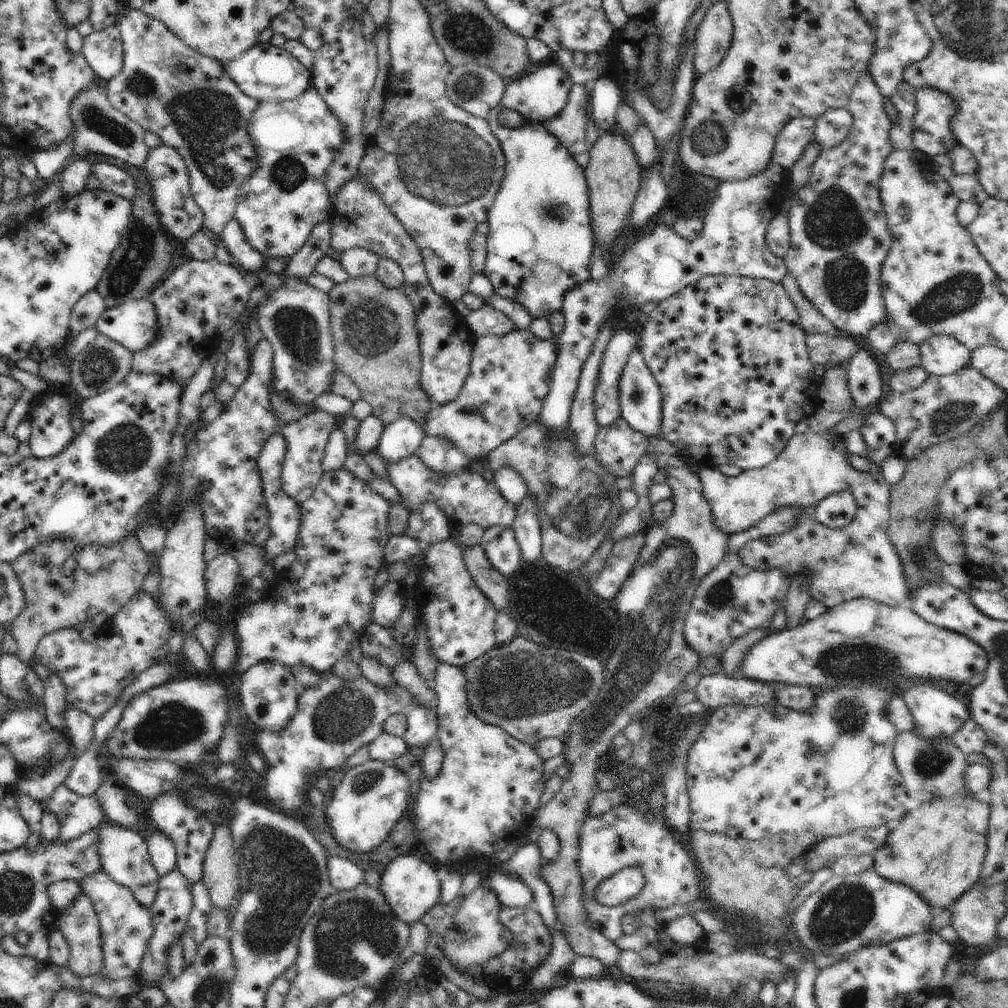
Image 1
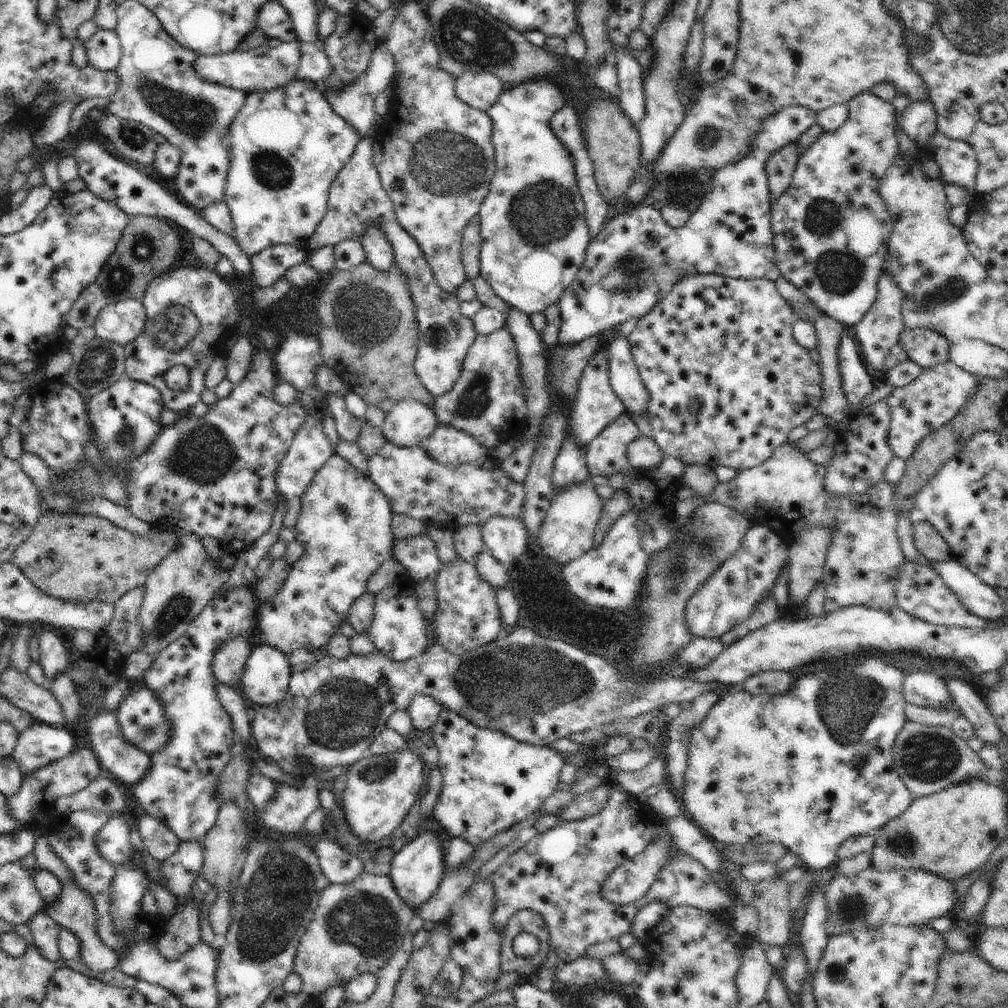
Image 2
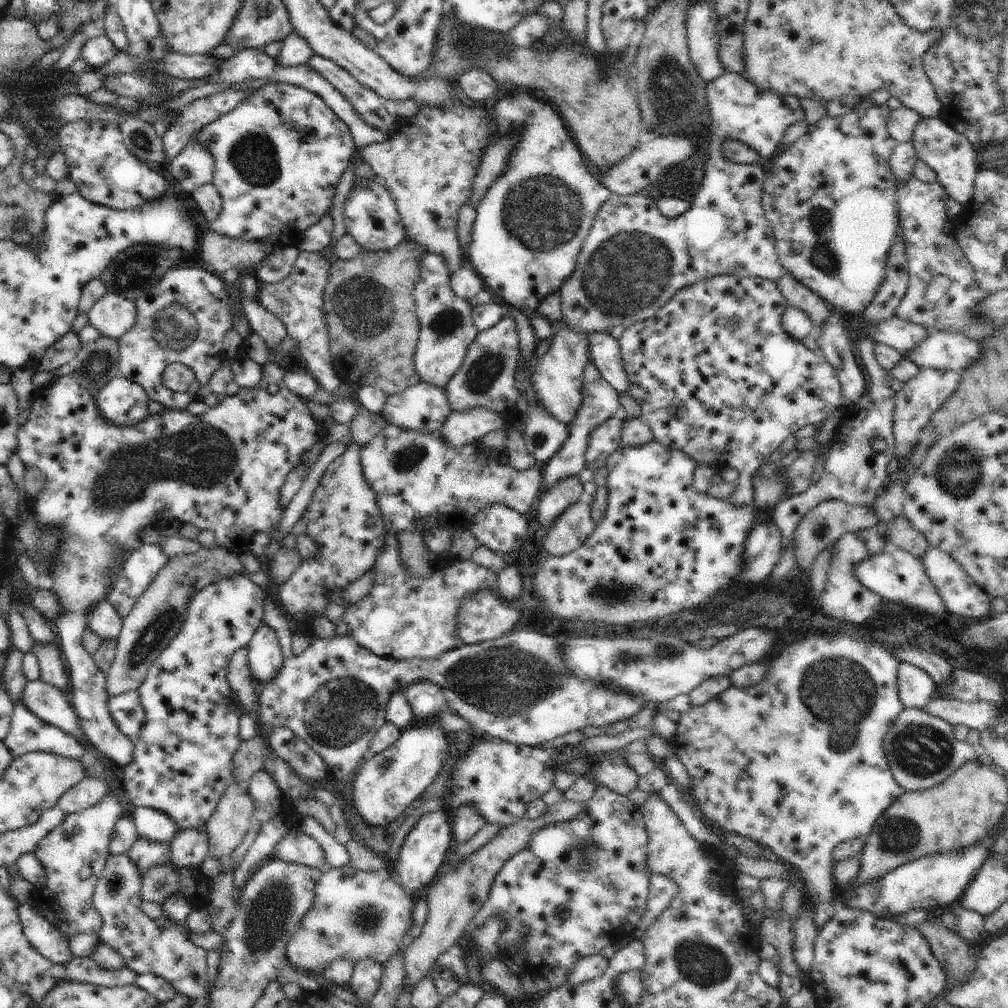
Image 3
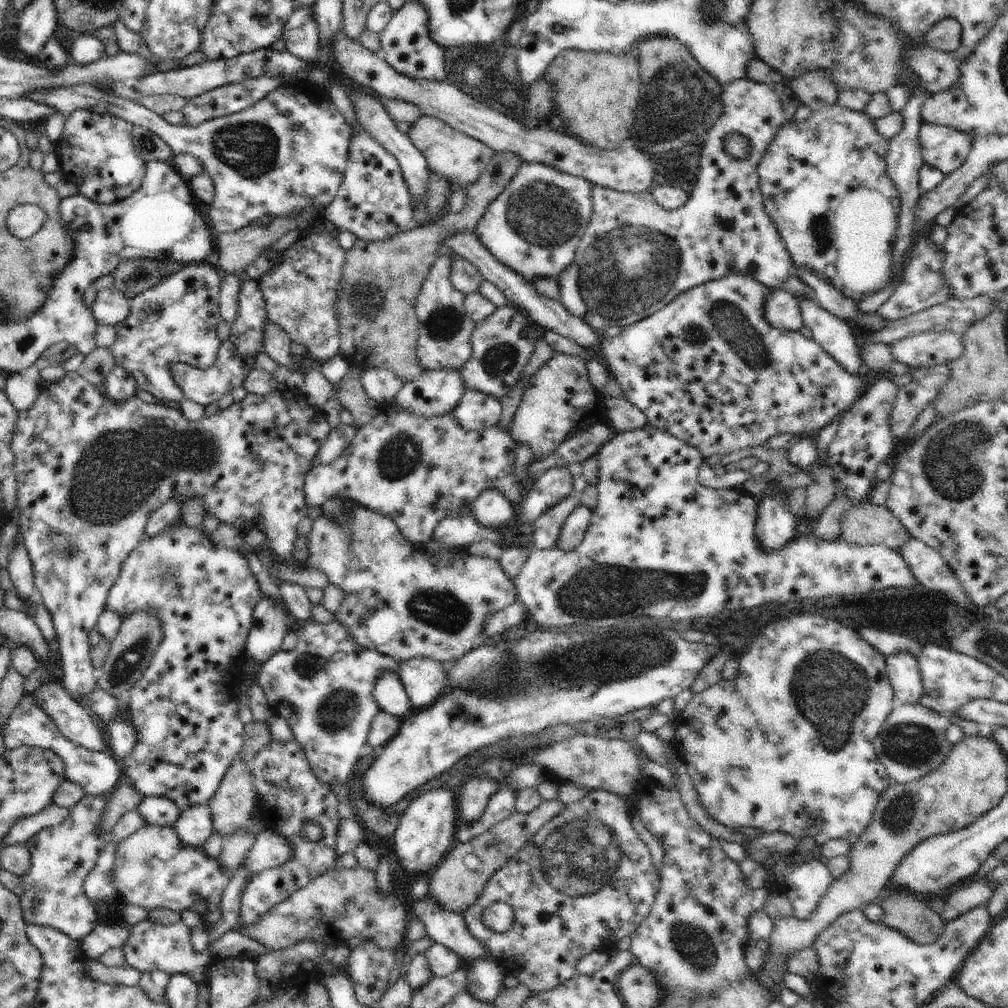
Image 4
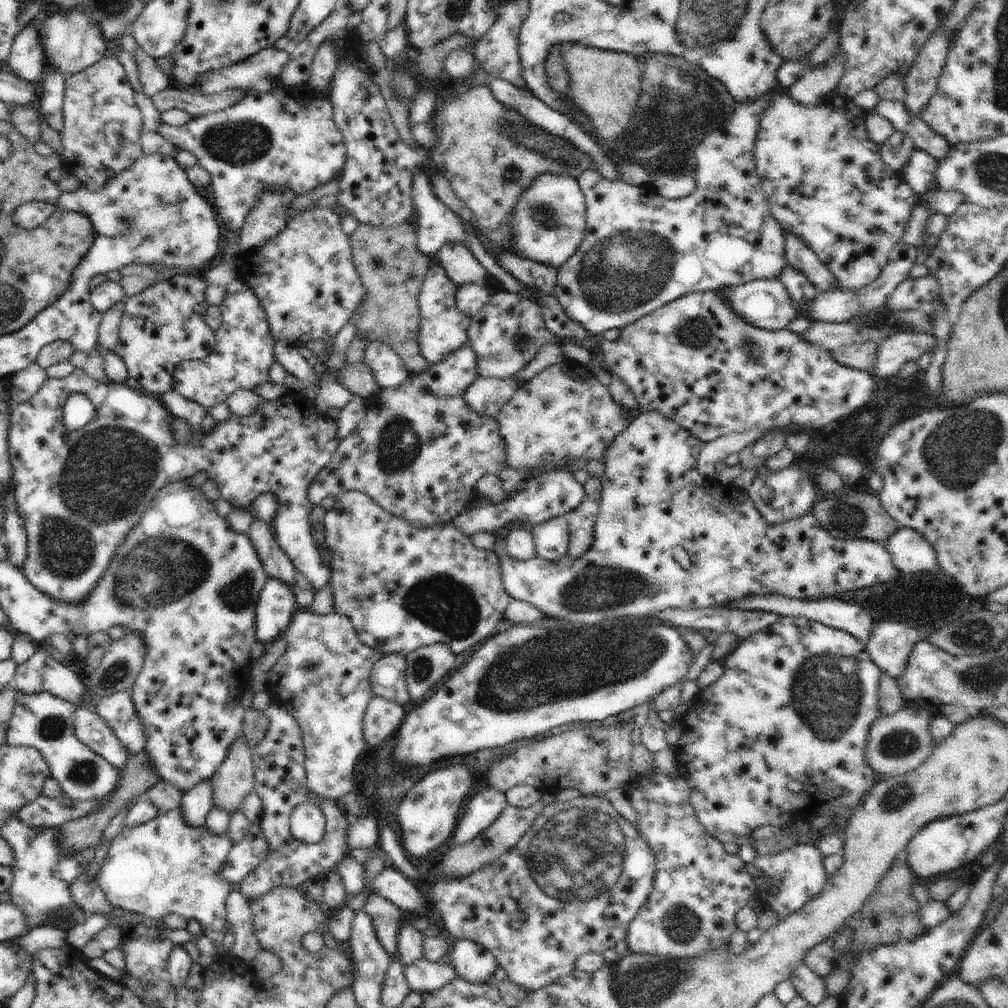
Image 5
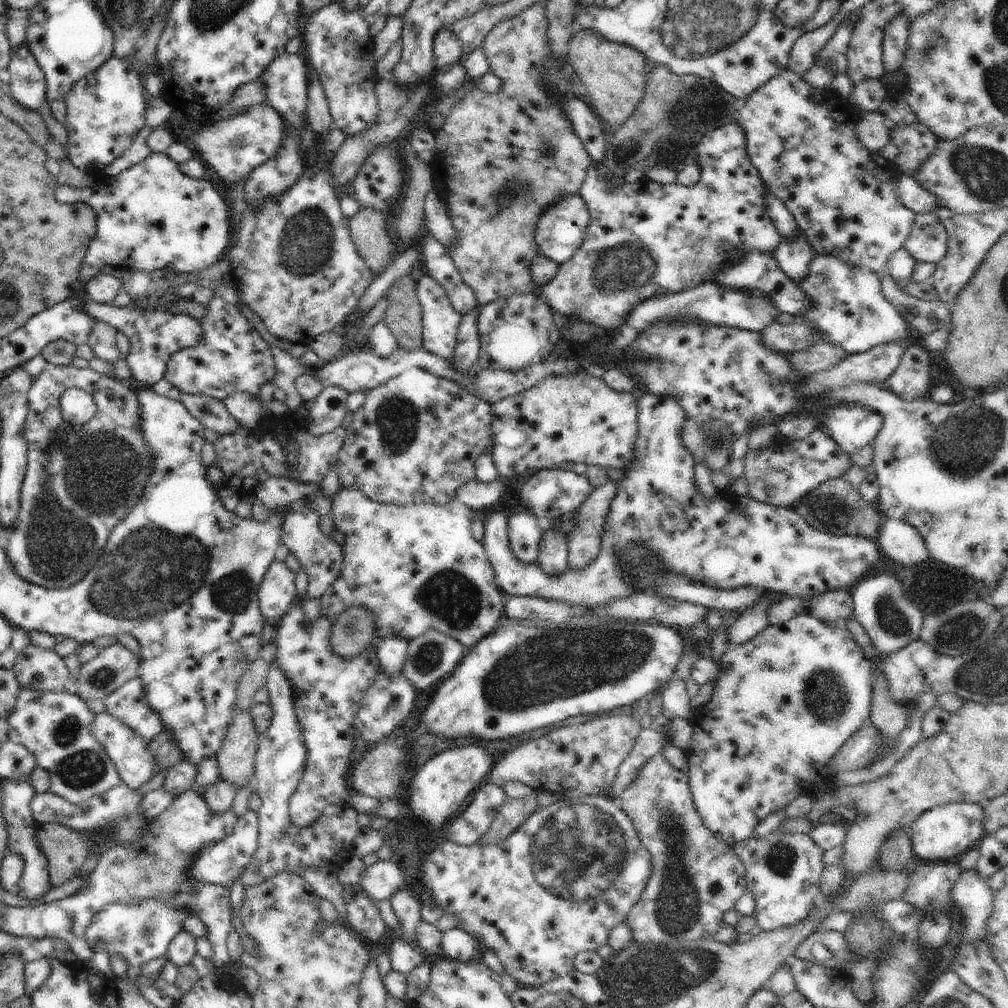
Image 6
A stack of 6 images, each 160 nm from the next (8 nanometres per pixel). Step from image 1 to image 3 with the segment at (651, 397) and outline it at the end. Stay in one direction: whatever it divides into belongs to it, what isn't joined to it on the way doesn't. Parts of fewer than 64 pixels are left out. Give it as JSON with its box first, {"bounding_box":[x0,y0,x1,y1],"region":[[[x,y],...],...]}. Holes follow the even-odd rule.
{"bounding_box":[589,332,630,394],"region":[[[591,332],[589,339],[589,360],[596,365],[596,368],[600,371],[600,374],[604,377],[604,380],[616,392],[620,394],[626,394],[629,391],[630,383],[629,376],[623,367],[623,360],[621,357],[620,345],[617,339],[614,339],[610,333]]]}

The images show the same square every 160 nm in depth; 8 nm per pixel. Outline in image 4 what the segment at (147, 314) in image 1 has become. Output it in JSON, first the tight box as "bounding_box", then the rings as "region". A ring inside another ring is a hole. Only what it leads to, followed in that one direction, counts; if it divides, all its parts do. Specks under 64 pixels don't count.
{"bounding_box":[91,287,132,327],"region":[[[107,287],[98,291],[91,310],[99,324],[118,327],[130,314],[131,305],[132,299],[128,299],[115,287]]]}

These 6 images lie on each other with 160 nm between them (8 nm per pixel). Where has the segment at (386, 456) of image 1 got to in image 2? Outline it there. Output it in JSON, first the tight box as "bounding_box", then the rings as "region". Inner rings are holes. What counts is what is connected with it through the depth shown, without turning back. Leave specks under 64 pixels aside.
{"bounding_box":[381,399,438,447],"region":[[[402,399],[386,415],[384,424],[381,426],[383,437],[399,447],[421,446],[421,442],[428,438],[438,426],[433,407],[416,399]]]}

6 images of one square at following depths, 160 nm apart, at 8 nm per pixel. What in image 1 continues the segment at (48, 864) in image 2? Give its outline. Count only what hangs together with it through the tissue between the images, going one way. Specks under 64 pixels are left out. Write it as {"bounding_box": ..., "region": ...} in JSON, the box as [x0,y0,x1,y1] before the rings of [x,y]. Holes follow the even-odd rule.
{"bounding_box":[55,893,104,977],"region":[[[81,893],[71,907],[61,913],[58,912],[55,926],[56,930],[60,930],[64,935],[70,949],[69,959],[66,962],[69,970],[77,977],[89,977],[100,973],[104,966],[101,947],[103,941],[100,936],[99,918],[90,897]]]}

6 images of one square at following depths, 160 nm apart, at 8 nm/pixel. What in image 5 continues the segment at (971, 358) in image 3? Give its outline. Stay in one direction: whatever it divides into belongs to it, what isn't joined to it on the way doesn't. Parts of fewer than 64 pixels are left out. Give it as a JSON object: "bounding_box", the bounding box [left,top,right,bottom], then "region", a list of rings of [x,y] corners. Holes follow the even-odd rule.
{"bounding_box":[872,328,936,378],"region":[[[903,328],[879,344],[872,374],[880,378],[896,375],[906,362],[917,361],[924,353],[930,353],[936,342],[932,332]]]}

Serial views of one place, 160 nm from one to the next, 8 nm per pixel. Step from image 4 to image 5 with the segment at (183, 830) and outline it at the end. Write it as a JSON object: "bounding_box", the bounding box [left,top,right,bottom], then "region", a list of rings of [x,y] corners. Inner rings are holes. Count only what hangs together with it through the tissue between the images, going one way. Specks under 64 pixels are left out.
{"bounding_box":[179,780,213,828],"region":[[[207,780],[182,795],[179,809],[189,827],[200,828],[205,826],[207,814],[213,806],[211,780]]]}

